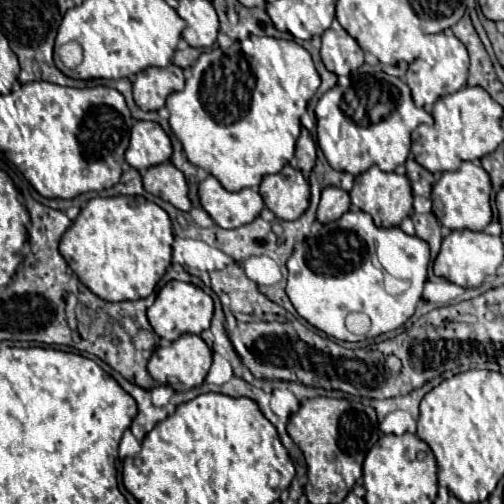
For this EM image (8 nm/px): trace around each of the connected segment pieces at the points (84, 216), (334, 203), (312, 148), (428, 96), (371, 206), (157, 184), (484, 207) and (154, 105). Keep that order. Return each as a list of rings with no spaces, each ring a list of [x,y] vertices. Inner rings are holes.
[[[113,196],[113,198],[91,198],[87,206],[73,220],[69,230],[59,242],[59,252],[65,258],[67,266],[77,274],[77,278],[97,296],[109,302],[121,300],[139,300],[147,298],[155,284],[163,278],[167,266],[171,264],[171,244],[173,228],[167,212],[155,202],[145,200],[143,196]]]
[[[327,186],[321,192],[321,202],[319,202],[319,208],[317,208],[317,220],[321,224],[333,222],[333,220],[341,218],[341,214],[345,214],[349,208],[351,208],[349,194],[343,188]]]
[[[301,128],[301,136],[299,136],[299,140],[297,140],[294,158],[297,158],[297,167],[305,174],[305,178],[309,176],[311,168],[315,166],[315,152],[317,152],[315,140],[313,140],[311,134],[307,132],[307,128]]]
[[[443,32],[429,34],[427,42],[423,46],[425,48],[421,50],[419,58],[415,62],[411,62],[409,70],[407,70],[407,86],[411,88],[413,102],[421,108],[431,106],[437,98],[441,98],[445,94],[453,94],[459,88],[463,88],[467,84],[469,71],[467,48],[455,36],[447,36]]]
[[[371,166],[367,172],[359,174],[355,178],[355,186],[349,192],[351,194],[351,202],[361,208],[363,212],[373,216],[373,222],[377,222],[377,226],[383,228],[391,228],[391,226],[399,226],[399,222],[411,214],[413,208],[413,194],[411,194],[411,184],[407,176],[399,176],[395,172],[383,172],[377,166]]]
[[[163,162],[163,164],[147,168],[143,174],[143,188],[149,194],[159,196],[165,202],[171,202],[175,208],[179,208],[183,212],[187,212],[191,208],[185,176],[171,162]]]
[[[463,162],[457,172],[443,172],[437,184],[431,190],[433,214],[441,226],[449,230],[483,230],[493,214],[491,214],[491,180],[483,166],[475,162]]]
[[[175,64],[165,68],[147,68],[137,72],[133,80],[133,98],[141,110],[159,110],[171,92],[183,90],[183,70]]]

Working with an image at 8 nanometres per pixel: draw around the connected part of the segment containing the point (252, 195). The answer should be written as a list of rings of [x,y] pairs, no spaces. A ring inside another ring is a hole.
[[[207,176],[199,184],[199,202],[213,222],[227,230],[253,222],[265,208],[257,190],[243,188],[239,192],[227,192],[215,176]]]

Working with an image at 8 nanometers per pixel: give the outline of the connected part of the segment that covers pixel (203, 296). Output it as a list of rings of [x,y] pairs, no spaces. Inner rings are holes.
[[[171,280],[171,282],[167,282],[159,290],[155,304],[147,310],[147,318],[149,318],[151,326],[153,326],[153,330],[161,338],[165,338],[169,342],[177,340],[179,336],[183,336],[187,332],[189,334],[201,334],[211,324],[211,318],[213,318],[213,298],[207,292],[203,292],[199,286],[195,286],[195,284]]]

